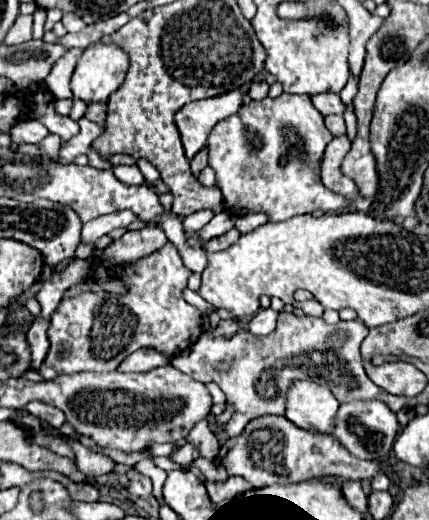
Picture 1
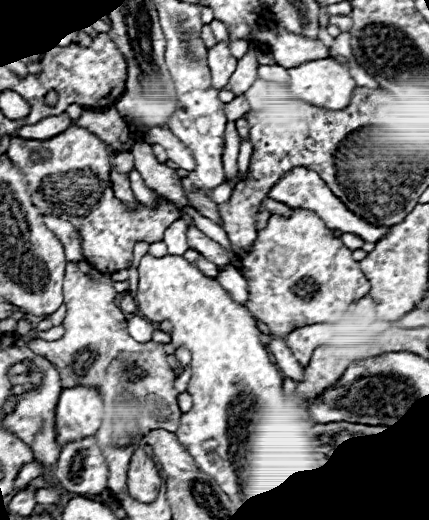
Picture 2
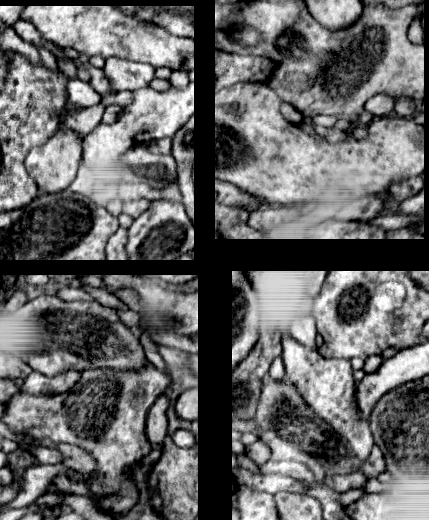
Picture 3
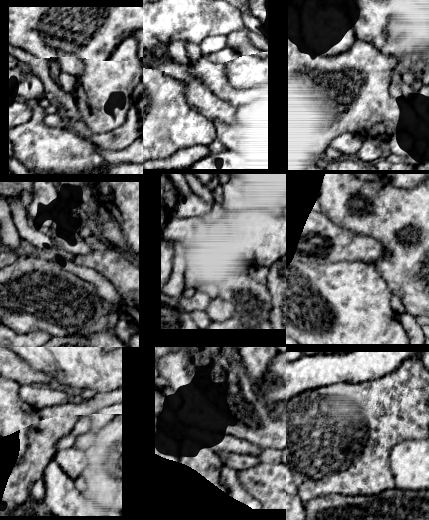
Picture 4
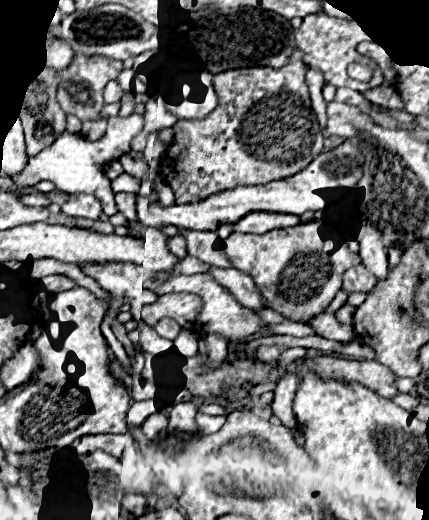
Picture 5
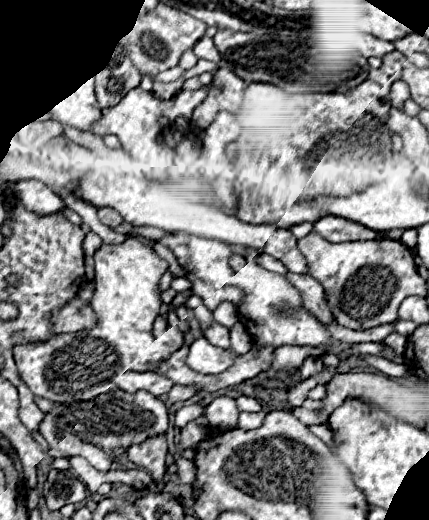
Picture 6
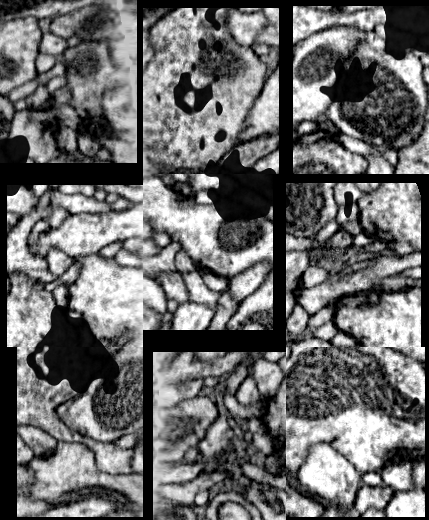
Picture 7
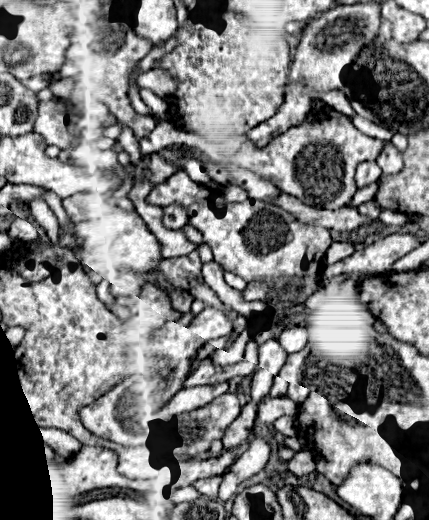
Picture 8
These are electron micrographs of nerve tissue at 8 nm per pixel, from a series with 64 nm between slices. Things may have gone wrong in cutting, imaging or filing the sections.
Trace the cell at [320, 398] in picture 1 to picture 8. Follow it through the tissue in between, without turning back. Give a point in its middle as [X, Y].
[377, 494]

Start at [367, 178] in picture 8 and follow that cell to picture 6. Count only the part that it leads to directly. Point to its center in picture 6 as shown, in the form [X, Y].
[415, 309]

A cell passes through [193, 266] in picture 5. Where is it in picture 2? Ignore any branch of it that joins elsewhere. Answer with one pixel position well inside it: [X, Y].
[221, 195]

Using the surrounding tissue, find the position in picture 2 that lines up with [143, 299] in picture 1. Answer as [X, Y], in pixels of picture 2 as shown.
[120, 209]

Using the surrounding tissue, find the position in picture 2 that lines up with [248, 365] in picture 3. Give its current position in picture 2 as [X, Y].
[412, 350]

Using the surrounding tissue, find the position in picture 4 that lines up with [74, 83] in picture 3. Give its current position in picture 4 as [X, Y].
[191, 189]

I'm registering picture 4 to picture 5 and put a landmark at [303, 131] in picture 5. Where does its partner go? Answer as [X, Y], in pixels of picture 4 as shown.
[298, 437]

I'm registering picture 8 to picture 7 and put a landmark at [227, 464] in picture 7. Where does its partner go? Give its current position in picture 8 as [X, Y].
[254, 462]

